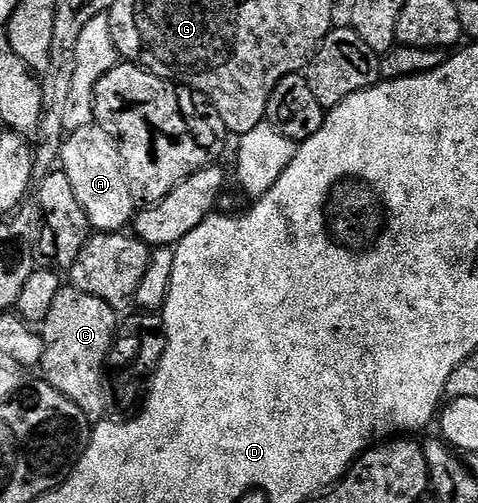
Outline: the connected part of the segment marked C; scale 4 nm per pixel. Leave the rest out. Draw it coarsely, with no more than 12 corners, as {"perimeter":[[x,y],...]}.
{"perimeter":[[62,288],[40,325],[41,376],[91,423],[120,317]]}

